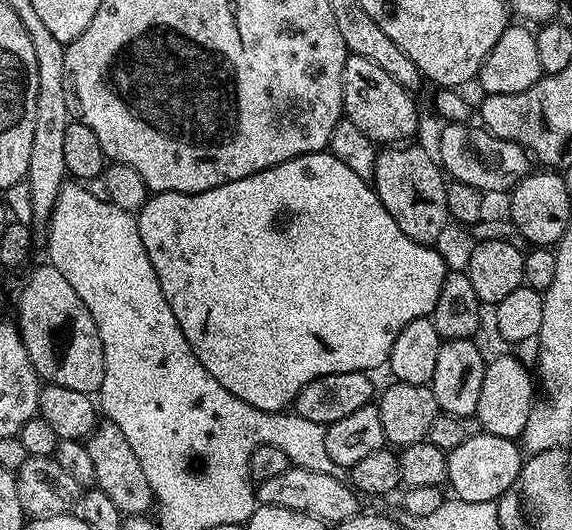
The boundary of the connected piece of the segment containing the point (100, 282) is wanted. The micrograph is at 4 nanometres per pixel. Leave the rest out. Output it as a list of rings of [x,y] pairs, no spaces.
[[[66,181],[62,185],[58,200],[47,222],[49,228],[49,259],[48,262],[63,277],[67,277],[71,289],[79,293],[80,299],[94,318],[95,326],[99,331],[99,338],[103,343],[103,383],[99,392],[99,407],[108,422],[119,425],[123,429],[123,437],[127,437],[132,452],[143,465],[144,476],[153,491],[156,510],[163,507],[238,507],[242,513],[252,513],[257,510],[259,502],[252,477],[249,476],[249,462],[251,453],[259,449],[259,445],[276,445],[287,453],[290,464],[303,469],[314,470],[315,473],[330,474],[339,480],[344,480],[347,475],[346,468],[335,465],[327,454],[327,441],[325,440],[326,424],[307,421],[307,417],[299,417],[295,413],[284,411],[264,411],[255,409],[255,405],[247,405],[247,401],[239,401],[235,393],[227,393],[207,369],[203,369],[201,362],[195,357],[191,345],[187,345],[187,337],[183,337],[183,329],[179,329],[179,321],[175,321],[175,313],[171,313],[171,305],[167,305],[167,297],[163,297],[163,289],[159,289],[159,277],[155,277],[155,269],[151,265],[151,257],[147,257],[147,249],[143,249],[143,237],[139,237],[137,220],[130,212],[119,209],[109,201],[99,201],[94,194],[89,193],[86,184],[81,181]]]

